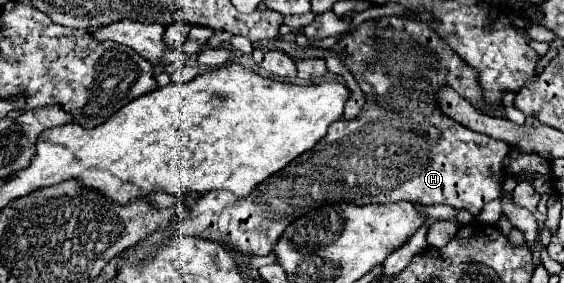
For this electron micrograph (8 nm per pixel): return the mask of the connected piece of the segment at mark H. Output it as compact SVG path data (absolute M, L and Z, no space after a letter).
M381 17L381 19L373 19L373 21L365 21L361 23L357 29L353 31L347 31L339 37L339 49L341 49L341 59L343 59L343 65L353 73L355 81L359 83L361 91L365 91L365 105L361 109L361 113L353 119L353 121L335 121L331 127L329 127L329 133L307 153L299 155L295 161L291 161L285 169L277 171L275 175L271 175L269 179L265 179L261 185L257 185L245 199L241 197L233 197L231 191L209 191L205 193L195 205L189 207L189 211L183 211L179 215L179 219L173 223L171 229L165 229L165 231L157 231L153 235L149 235L145 241L137 243L137 247L131 247L127 249L123 261L117 265L117 267L123 267L125 263L139 263L139 261L145 261L151 253L153 253L153 247L155 243L161 243L163 239L171 237L171 235L193 235L193 237L203 237L203 239L211 239L211 241L219 241L219 243L227 243L231 245L233 249L241 251L241 253L249 253L249 255L269 255L277 243L277 239L283 235L285 227L289 227L289 223L293 223L297 217L299 217L299 211L303 209L313 209L313 207L319 207L319 205L325 205L325 203L335 203L335 201L345 201L345 203L353 203L353 205L367 205L367 203L397 203L397 201L419 201L423 205L435 205L435 203L445 203L445 205L451 205L455 209L467 209L471 211L473 215L479 215L481 209L485 207L485 203L493 201L493 199L499 199L501 197L501 187L503 187L503 181L505 181L505 169L503 169L503 159L507 157L507 151L509 151L509 145L503 145L503 143L489 143L489 137L487 135L479 135L479 133L473 133L469 131L469 127L457 123L455 119L449 119L441 109L439 109L439 103L437 103L437 91L443 89L443 87L451 87L453 91L457 91L463 99L467 99L469 103L473 103L477 109L485 111L487 109L487 101L483 97L483 87L479 83L479 75L477 75L477 69L475 67L469 67L469 63L465 63L447 43L445 39L441 39L437 35L437 31L431 31L429 25L421 23L421 21L415 21L411 17Z

